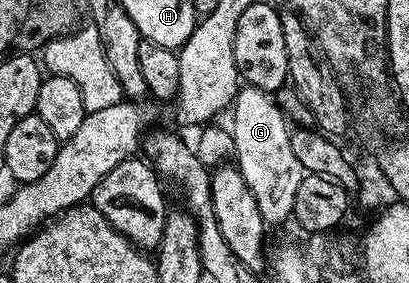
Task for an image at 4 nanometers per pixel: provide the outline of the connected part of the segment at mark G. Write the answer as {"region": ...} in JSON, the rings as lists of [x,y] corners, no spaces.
{"region":[[[246,86],[234,97],[233,112],[232,156],[244,182],[248,182],[248,190],[252,190],[252,198],[256,198],[256,206],[260,206],[260,214],[270,226],[289,221],[294,214],[296,190],[300,190],[304,169],[292,150],[291,129],[286,128],[288,120],[279,101],[269,92]]]}

